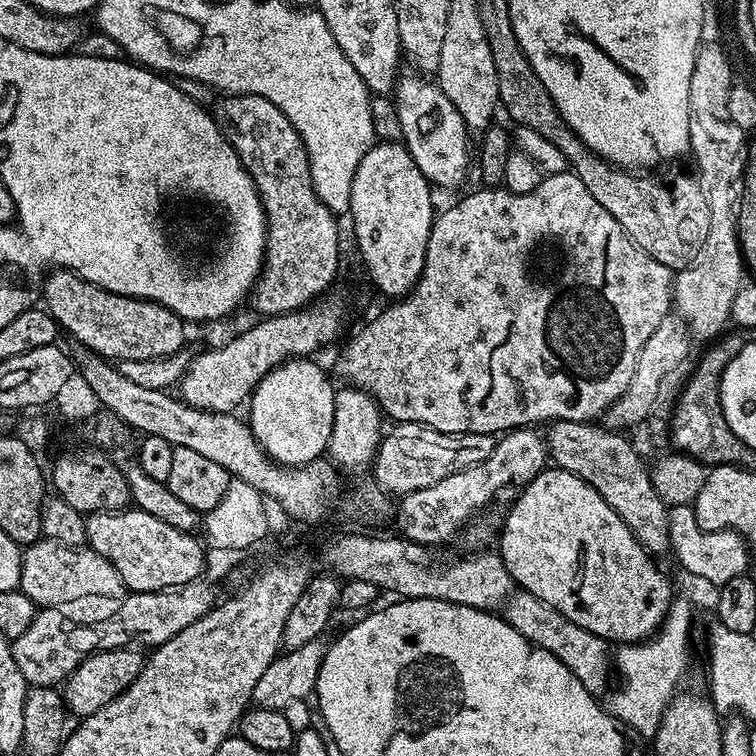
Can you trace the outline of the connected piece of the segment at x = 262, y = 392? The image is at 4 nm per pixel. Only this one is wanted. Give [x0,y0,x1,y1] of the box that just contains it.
[246,358,336,466]

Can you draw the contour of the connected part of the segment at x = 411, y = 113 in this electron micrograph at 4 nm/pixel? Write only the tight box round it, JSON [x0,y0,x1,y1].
[394,74,469,189]

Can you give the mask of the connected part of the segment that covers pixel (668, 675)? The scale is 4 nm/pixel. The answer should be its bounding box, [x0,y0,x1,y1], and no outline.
[606,599,692,738]

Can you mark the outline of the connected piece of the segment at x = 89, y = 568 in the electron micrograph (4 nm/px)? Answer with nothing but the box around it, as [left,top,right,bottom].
[19,538,126,608]

